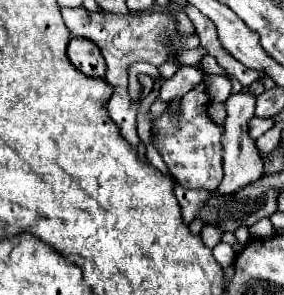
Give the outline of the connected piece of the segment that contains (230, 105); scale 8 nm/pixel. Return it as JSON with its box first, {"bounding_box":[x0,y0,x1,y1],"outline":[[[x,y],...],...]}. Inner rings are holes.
{"bounding_box":[216,92,262,194],"outline":[[[250,92],[232,94],[226,100],[228,116],[226,116],[226,122],[222,124],[222,128],[224,128],[224,132],[222,132],[224,180],[216,190],[218,194],[232,194],[232,192],[240,190],[242,186],[246,186],[246,184],[250,184],[262,176],[262,158],[254,146],[254,140],[248,134],[248,120],[254,116],[254,102],[256,102],[256,96],[252,96]]]}

